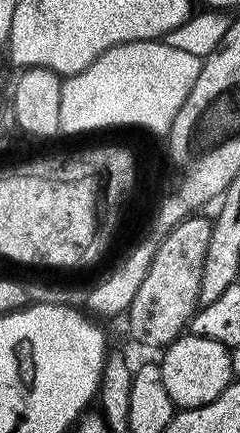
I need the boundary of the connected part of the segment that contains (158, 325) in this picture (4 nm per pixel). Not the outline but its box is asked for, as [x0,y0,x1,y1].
[125,215,212,351]

